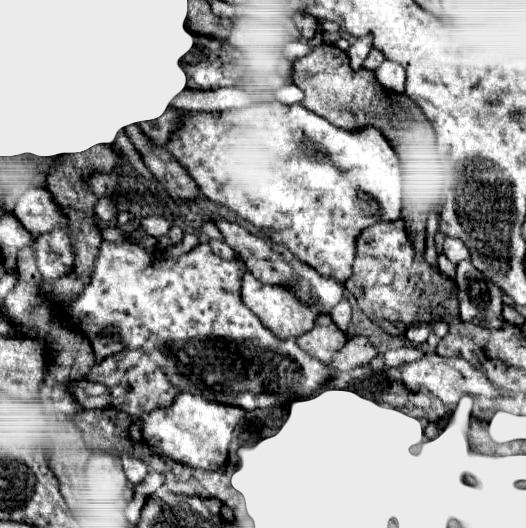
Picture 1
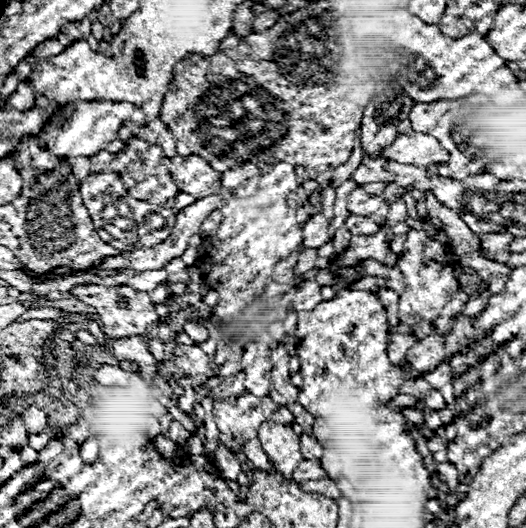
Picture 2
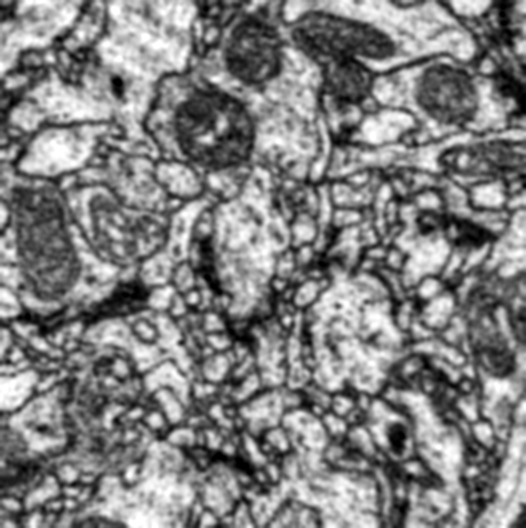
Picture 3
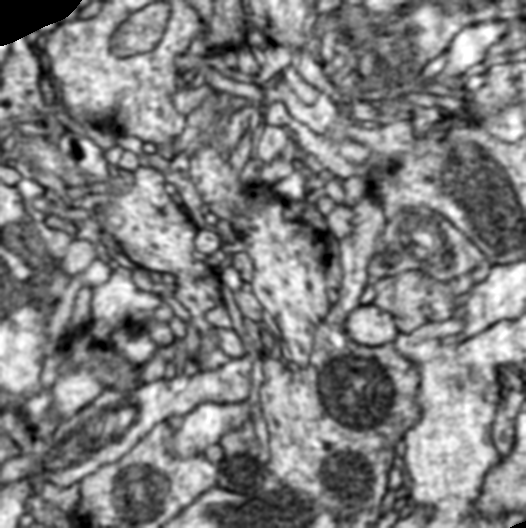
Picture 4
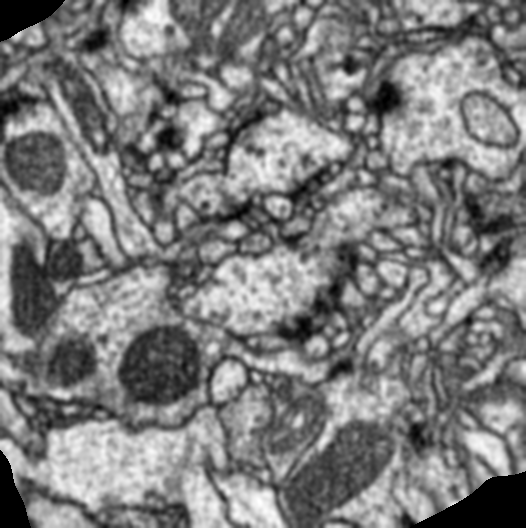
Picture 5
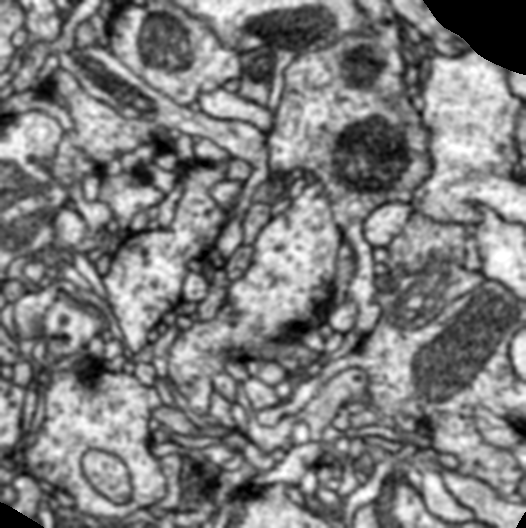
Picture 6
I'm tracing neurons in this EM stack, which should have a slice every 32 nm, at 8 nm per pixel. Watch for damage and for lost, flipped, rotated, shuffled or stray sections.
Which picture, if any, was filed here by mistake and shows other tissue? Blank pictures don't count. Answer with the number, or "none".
1

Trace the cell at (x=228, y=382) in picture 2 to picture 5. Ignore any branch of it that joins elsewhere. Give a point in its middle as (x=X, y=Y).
(x=407, y=235)

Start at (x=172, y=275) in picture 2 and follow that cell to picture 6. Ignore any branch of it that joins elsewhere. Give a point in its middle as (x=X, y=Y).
(x=343, y=318)

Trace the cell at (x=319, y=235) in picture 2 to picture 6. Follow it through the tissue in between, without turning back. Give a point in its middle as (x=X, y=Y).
(x=256, y=216)

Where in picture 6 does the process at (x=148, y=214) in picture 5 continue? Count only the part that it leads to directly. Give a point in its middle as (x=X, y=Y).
(x=205, y=150)

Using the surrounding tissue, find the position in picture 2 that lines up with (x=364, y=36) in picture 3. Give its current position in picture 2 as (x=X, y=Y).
(x=412, y=64)

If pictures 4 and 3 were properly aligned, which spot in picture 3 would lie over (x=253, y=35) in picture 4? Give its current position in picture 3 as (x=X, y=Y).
(x=202, y=464)

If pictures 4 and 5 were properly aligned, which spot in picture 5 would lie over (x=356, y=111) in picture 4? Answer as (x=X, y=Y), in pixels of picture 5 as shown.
(x=421, y=354)

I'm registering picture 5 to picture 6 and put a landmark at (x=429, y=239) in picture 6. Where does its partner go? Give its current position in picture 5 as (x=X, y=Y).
(x=243, y=427)

